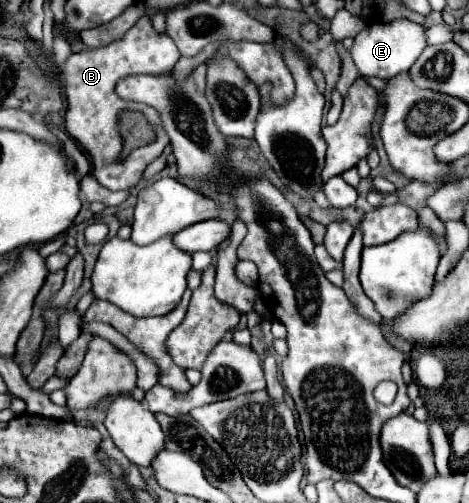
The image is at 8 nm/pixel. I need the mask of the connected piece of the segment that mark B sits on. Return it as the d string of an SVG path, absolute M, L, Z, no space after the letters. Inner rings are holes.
M141 17L119 41L93 49L93 51L81 51L73 53L67 63L63 65L63 73L67 79L65 97L67 97L67 133L77 139L92 158L93 176L103 187L111 191L127 190L135 187L139 179L143 177L143 171L149 163L153 163L165 149L167 133L161 125L161 117L157 109L151 109L147 105L139 103L125 103L115 95L117 82L125 75L139 75L139 73L151 73L151 75L167 75L177 59L181 57L179 49L175 49L175 43L167 35L159 35L153 31L149 17ZM121 111L141 111L157 129L157 141L133 149L129 157L121 163L117 163L117 157L123 149L123 139L117 133L117 117Z

